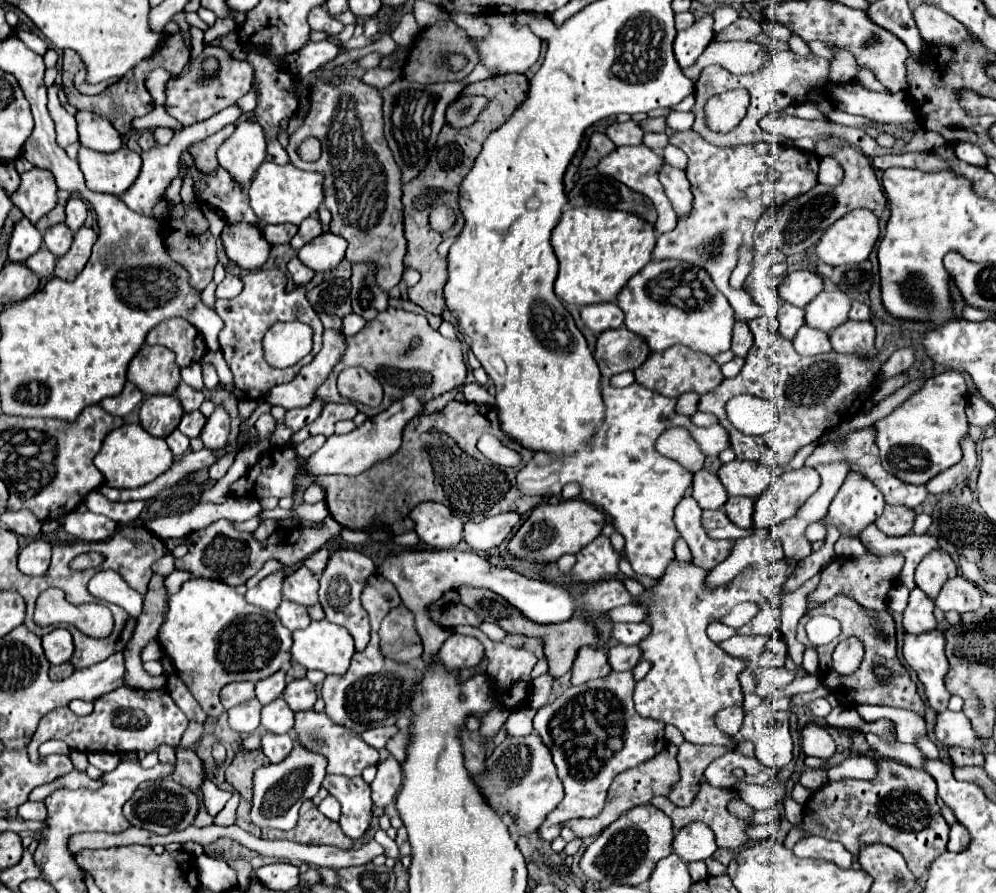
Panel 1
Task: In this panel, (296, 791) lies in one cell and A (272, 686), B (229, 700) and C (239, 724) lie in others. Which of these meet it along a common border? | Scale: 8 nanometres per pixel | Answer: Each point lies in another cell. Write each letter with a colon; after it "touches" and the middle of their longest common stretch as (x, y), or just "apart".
A: apart
B: apart
C: apart

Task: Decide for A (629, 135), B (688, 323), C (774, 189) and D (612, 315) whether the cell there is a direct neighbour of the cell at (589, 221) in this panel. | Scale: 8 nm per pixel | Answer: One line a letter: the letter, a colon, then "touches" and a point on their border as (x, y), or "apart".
A: apart
B: touches (630, 278)
C: touches (654, 246)
D: touches (596, 303)

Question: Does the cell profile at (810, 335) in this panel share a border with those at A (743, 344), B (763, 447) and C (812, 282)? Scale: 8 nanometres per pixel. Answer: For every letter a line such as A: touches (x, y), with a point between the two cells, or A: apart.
A: apart
B: touches (806, 356)
C: apart

